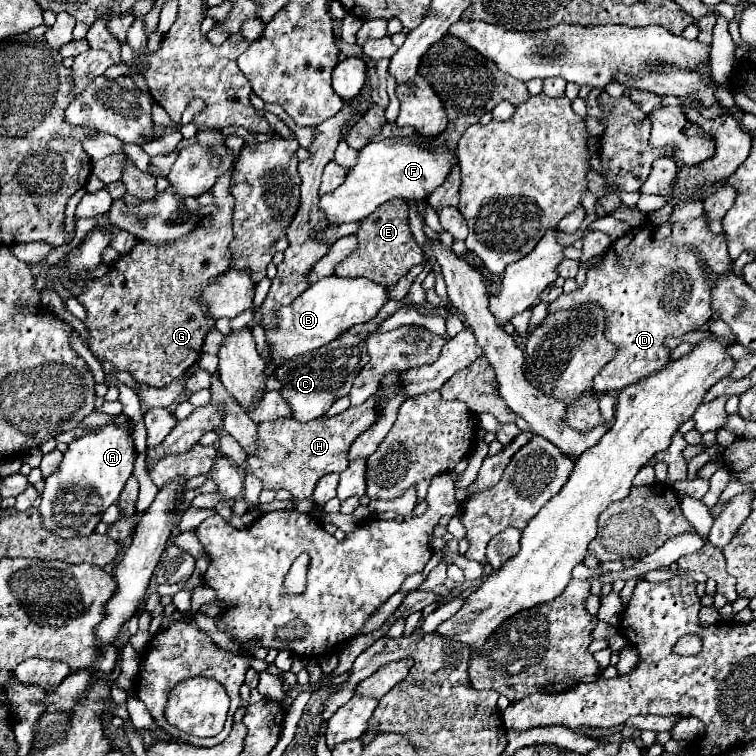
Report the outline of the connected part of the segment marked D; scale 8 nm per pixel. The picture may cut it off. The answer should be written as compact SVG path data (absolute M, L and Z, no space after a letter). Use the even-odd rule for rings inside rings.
M703 216L689 220L689 222L673 224L673 232L665 240L653 240L653 232L649 230L649 224L645 224L641 228L631 230L629 234L625 234L625 238L621 238L621 242L611 244L611 248L605 252L601 264L587 272L585 284L581 288L577 288L571 294L561 294L555 302L551 302L549 314L557 312L557 310L571 308L571 306L581 304L581 302L597 302L607 312L605 338L609 342L615 342L619 346L619 350L617 350L613 362L609 362L595 376L595 382L593 382L595 392L623 390L625 386L631 386L631 384L639 382L641 378L655 374L657 370L665 368L665 364L669 362L669 356L671 356L665 340L669 336L681 338L683 334L695 332L699 326L703 326L713 316L711 306L709 306L711 304L711 288L703 276L703 268L699 264L701 258L717 274L727 272L727 268L731 266L731 260L727 254L725 234L721 234L721 236L711 234L711 230L705 226Z

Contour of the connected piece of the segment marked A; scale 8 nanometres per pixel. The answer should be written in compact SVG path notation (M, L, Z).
M111 422L99 426L97 432L75 438L67 446L59 468L45 478L39 506L43 526L61 538L73 538L77 534L89 536L99 524L101 514L119 500L119 494L133 472L133 464L135 444L131 438L131 428L125 424Z

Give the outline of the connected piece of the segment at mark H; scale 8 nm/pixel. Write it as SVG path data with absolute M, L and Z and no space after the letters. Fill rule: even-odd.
M375 392L361 406L351 406L337 416L321 416L311 422L297 422L295 418L279 418L273 422L263 422L257 426L257 446L251 456L243 462L243 466L255 474L265 490L285 488L295 500L311 498L315 490L315 482L331 472L343 472L349 466L347 450L353 440L363 434L373 422L377 422L377 398Z

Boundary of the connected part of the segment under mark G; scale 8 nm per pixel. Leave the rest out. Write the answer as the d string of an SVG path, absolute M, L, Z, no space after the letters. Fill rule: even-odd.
M231 170L217 178L215 186L209 190L213 194L213 204L217 210L213 214L201 216L201 222L189 232L185 238L173 242L173 246L153 246L151 242L139 242L129 254L119 256L119 260L109 268L109 272L101 278L89 278L83 284L83 292L77 300L85 306L87 318L83 320L89 330L89 348L97 358L111 362L117 370L129 372L137 382L163 388L173 380L187 374L187 370L199 360L203 340L209 330L215 328L215 320L209 318L205 306L201 306L201 290L213 278L225 274L231 268L231 250L229 244L233 240L231 214L233 214L233 196L229 194Z

